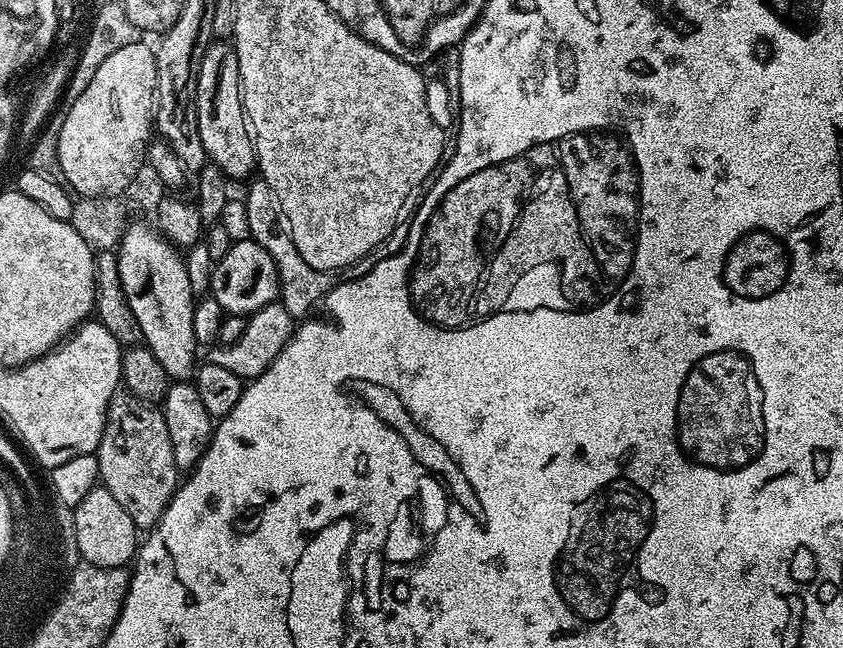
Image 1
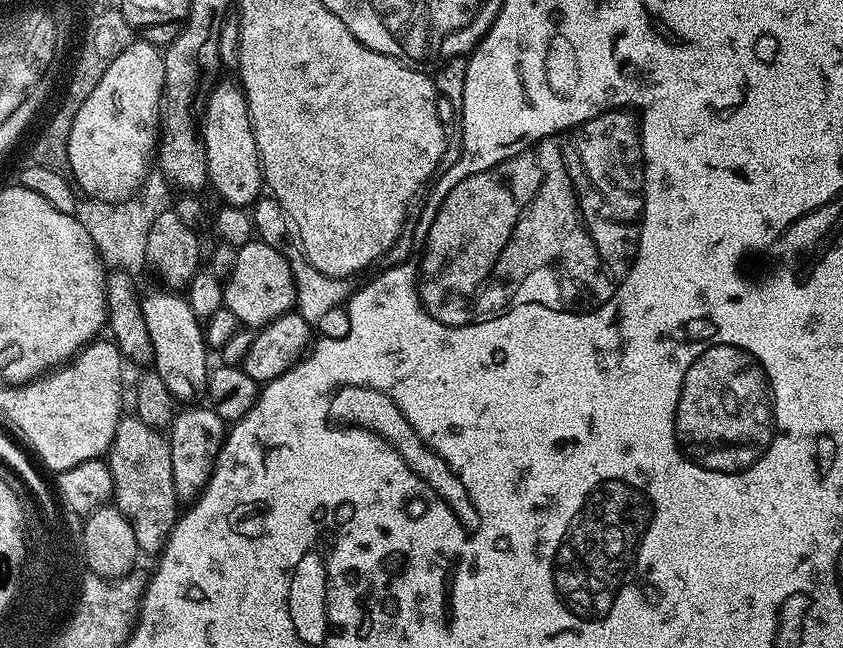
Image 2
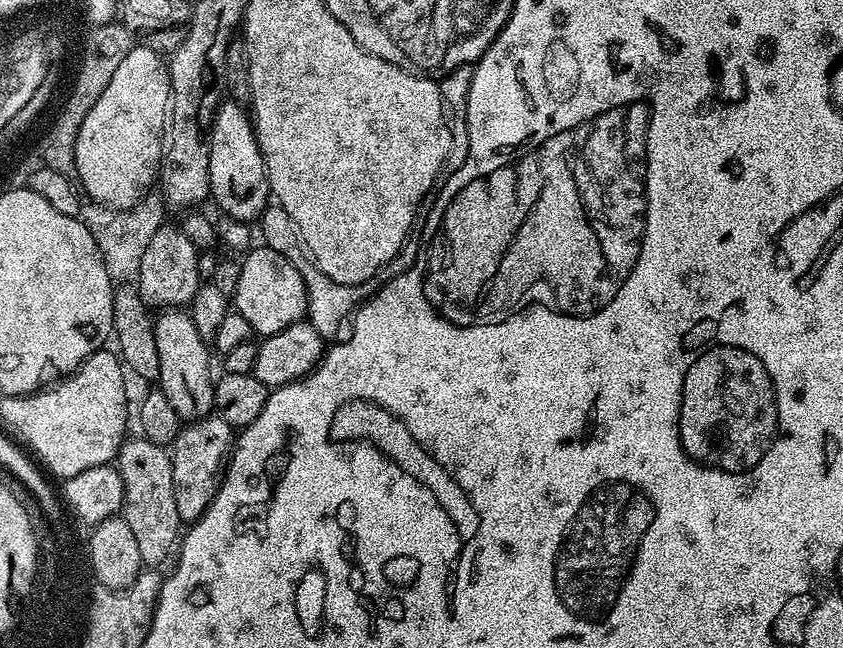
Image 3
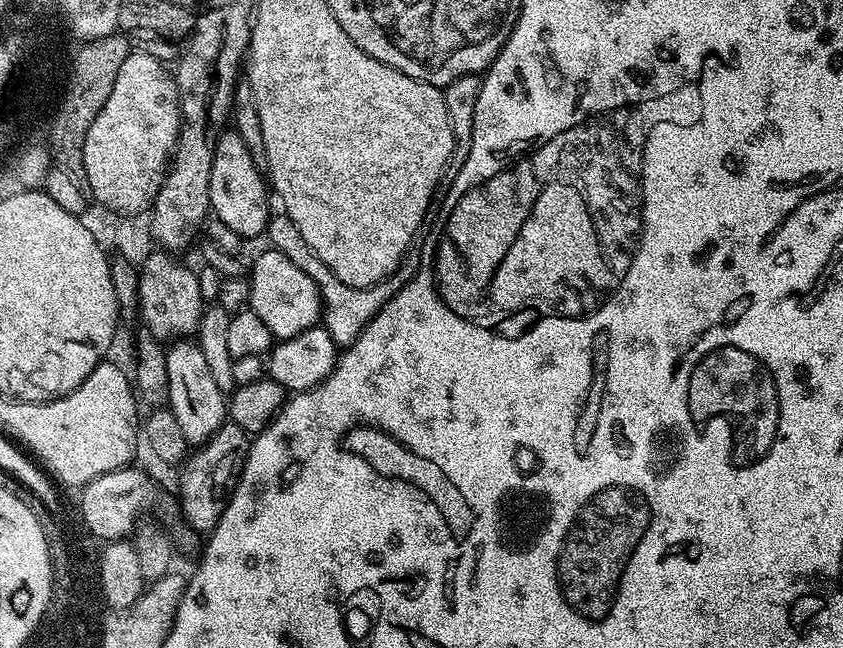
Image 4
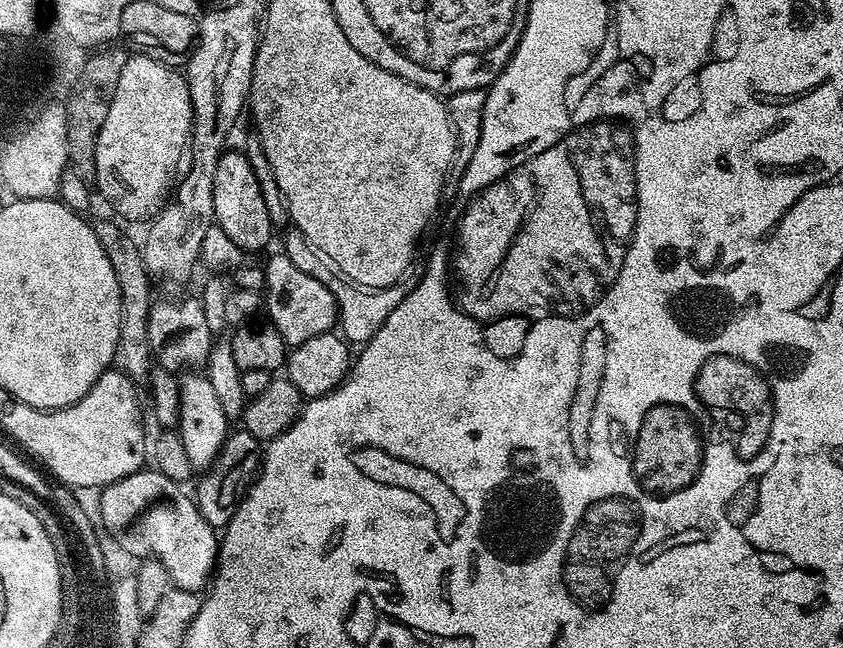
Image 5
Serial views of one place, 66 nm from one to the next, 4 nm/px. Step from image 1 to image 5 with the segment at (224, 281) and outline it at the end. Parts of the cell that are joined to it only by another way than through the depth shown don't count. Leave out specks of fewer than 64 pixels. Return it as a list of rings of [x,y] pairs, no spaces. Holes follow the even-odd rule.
[[[283,254],[270,257],[263,269],[265,289],[262,304],[266,312],[268,308],[267,319],[278,330],[285,345],[301,344],[306,342],[306,338],[314,338],[314,334],[326,334],[337,327],[336,299],[326,286],[322,286],[322,282],[318,282],[318,278],[302,274],[302,270],[298,270],[298,266],[294,266],[294,262]]]

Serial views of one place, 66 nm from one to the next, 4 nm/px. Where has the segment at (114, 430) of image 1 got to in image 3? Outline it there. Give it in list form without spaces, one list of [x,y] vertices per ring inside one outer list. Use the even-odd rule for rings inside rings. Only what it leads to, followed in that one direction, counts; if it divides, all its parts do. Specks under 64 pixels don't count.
[[[143,436],[129,437],[120,446],[116,469],[123,480],[122,519],[137,539],[141,563],[148,568],[158,568],[171,550],[173,553],[182,530],[174,499],[171,455],[163,445],[155,444]]]

